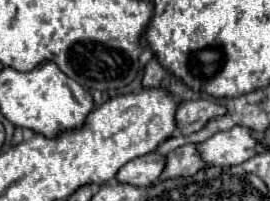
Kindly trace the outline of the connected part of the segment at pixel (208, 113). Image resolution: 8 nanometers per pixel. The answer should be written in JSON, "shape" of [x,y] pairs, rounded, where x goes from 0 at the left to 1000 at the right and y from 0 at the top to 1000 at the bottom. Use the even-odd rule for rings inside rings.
{"shape":[[[730,498],[730,507],[670,507],[656,547],[656,647],[693,677],[767,627],[774,597],[833,577],[841,537],[781,507],[781,498]]]}

